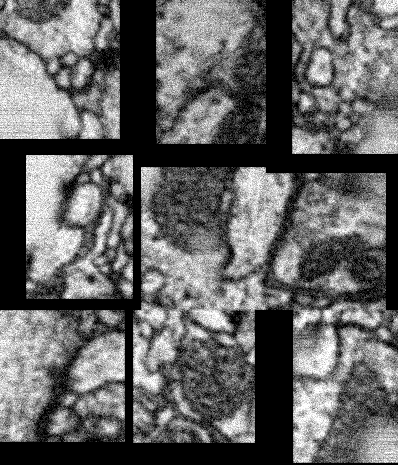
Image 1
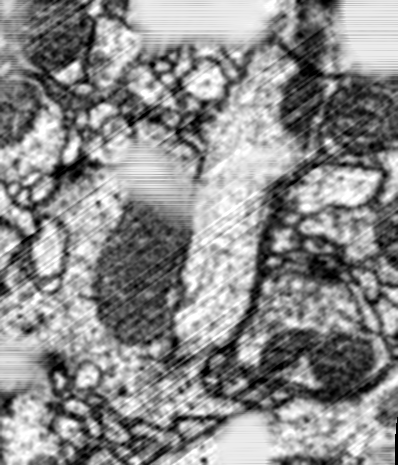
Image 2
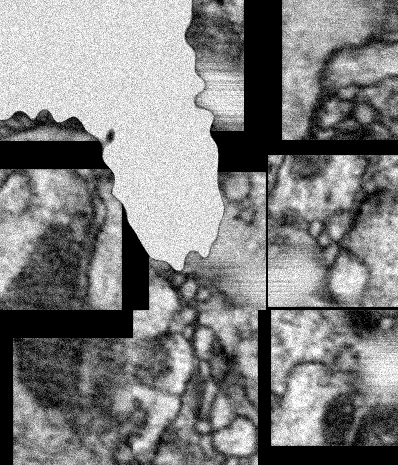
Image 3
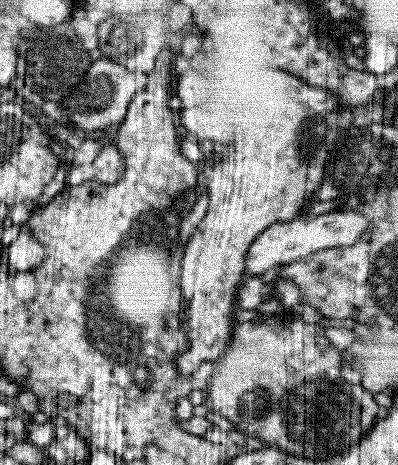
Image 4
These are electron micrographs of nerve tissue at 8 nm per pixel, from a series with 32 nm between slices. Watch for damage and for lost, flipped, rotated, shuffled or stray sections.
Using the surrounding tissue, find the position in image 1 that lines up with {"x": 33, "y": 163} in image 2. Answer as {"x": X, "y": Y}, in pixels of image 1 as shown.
{"x": 69, "y": 43}

